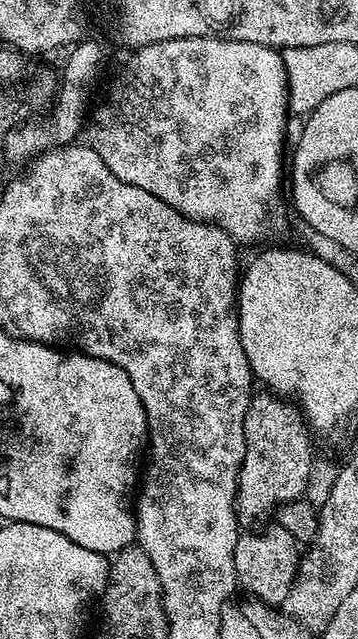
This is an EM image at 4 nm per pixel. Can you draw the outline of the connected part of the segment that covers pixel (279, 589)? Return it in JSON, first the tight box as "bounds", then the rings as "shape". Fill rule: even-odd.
{"bounds":[234,522,300,606],"shape":[[[276,522],[267,523],[262,527],[257,530],[243,531],[238,537],[234,551],[238,584],[246,587],[250,591],[247,593],[250,593],[253,599],[282,606],[285,605],[294,580],[298,577],[300,545],[292,538],[292,534],[288,534],[288,530],[284,530],[284,526]],[[266,526],[267,528],[262,528]],[[258,530],[259,532],[254,532]]]}

